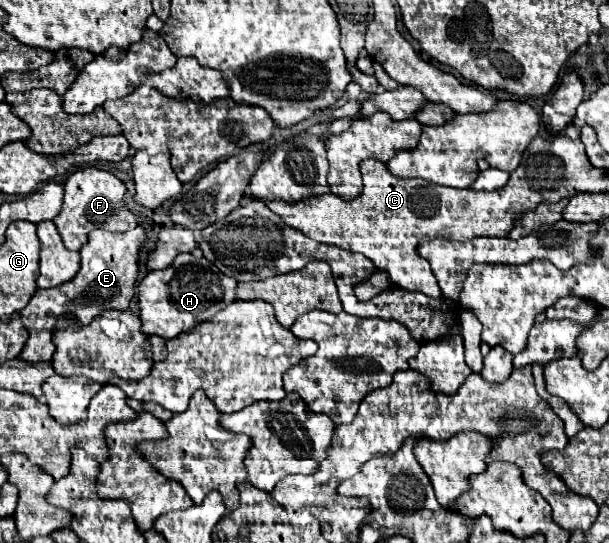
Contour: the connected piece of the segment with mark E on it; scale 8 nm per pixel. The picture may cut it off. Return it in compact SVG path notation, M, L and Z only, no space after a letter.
M137 226L129 232L107 232L95 230L89 236L89 242L81 248L81 270L73 280L63 286L37 290L29 304L21 310L21 322L31 332L39 330L53 332L55 318L59 314L71 314L81 324L89 324L105 308L127 310L131 298L135 296L135 282L139 274L139 254L147 244L147 234L143 226Z

